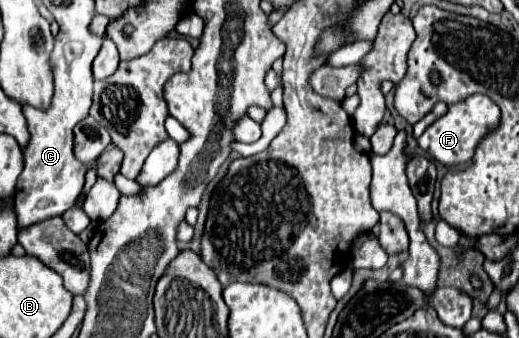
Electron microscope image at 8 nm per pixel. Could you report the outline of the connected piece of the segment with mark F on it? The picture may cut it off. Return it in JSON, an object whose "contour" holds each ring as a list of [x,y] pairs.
{"contour":[[[484,94],[468,96],[462,102],[456,102],[448,106],[448,112],[438,118],[428,130],[418,138],[418,146],[430,156],[442,162],[444,166],[458,166],[464,162],[470,162],[474,156],[474,150],[478,142],[498,126],[500,122],[500,108]]]}

